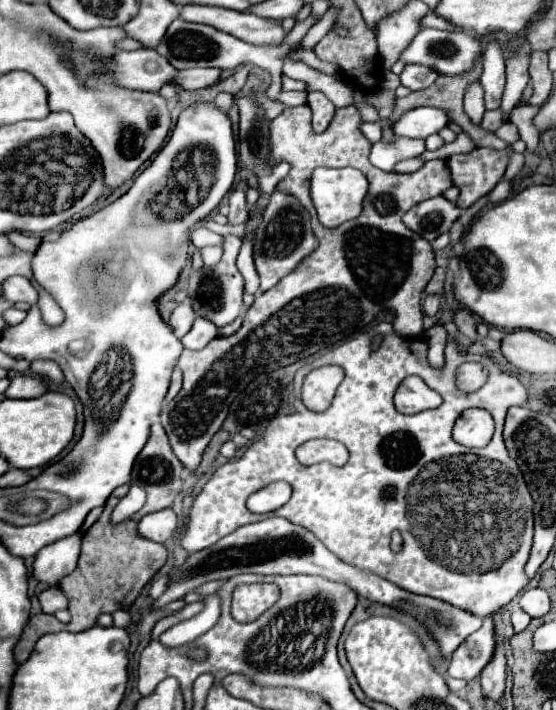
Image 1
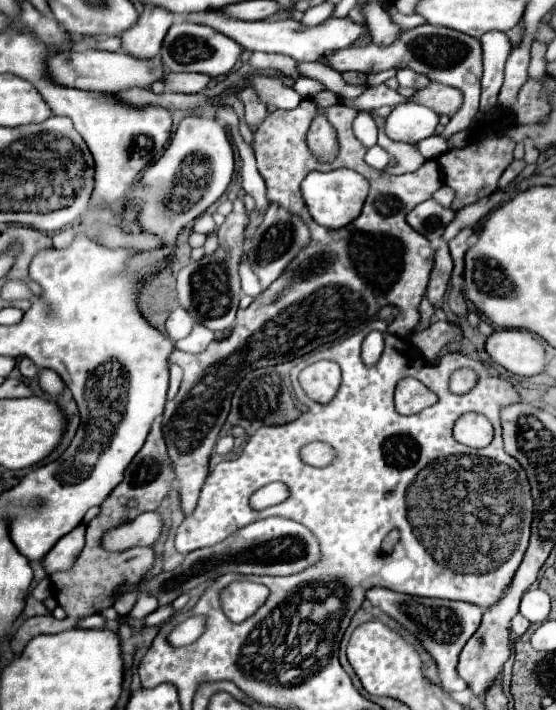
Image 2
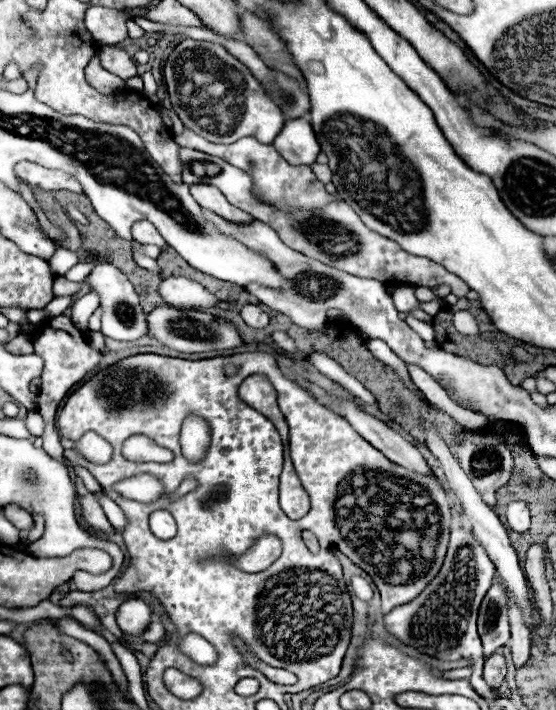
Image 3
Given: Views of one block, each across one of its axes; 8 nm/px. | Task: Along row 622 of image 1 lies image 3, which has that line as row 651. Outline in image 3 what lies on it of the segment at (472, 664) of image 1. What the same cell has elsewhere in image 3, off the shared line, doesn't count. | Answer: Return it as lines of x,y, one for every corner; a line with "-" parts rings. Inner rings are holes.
492,584
492,588
482,600
478,612
478,634
484,648
484,658
494,654
496,648
508,644
510,640
506,596
498,584

